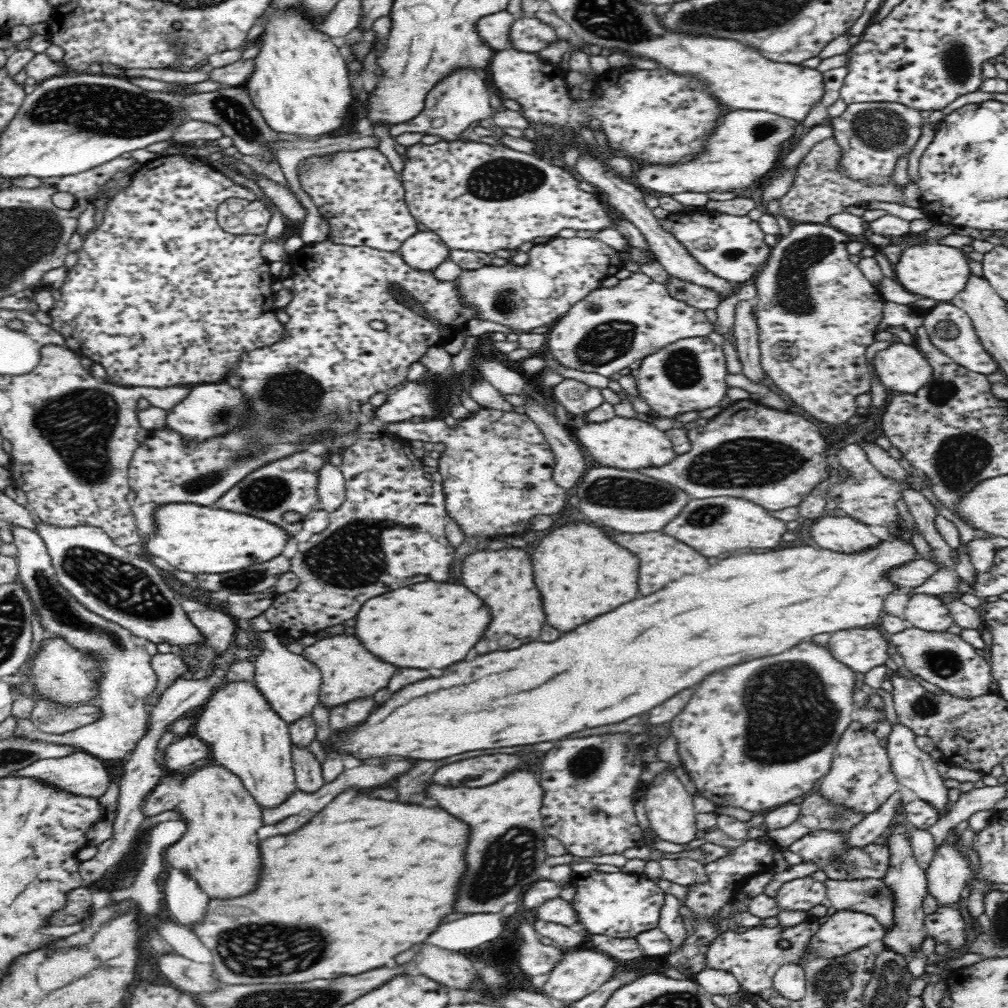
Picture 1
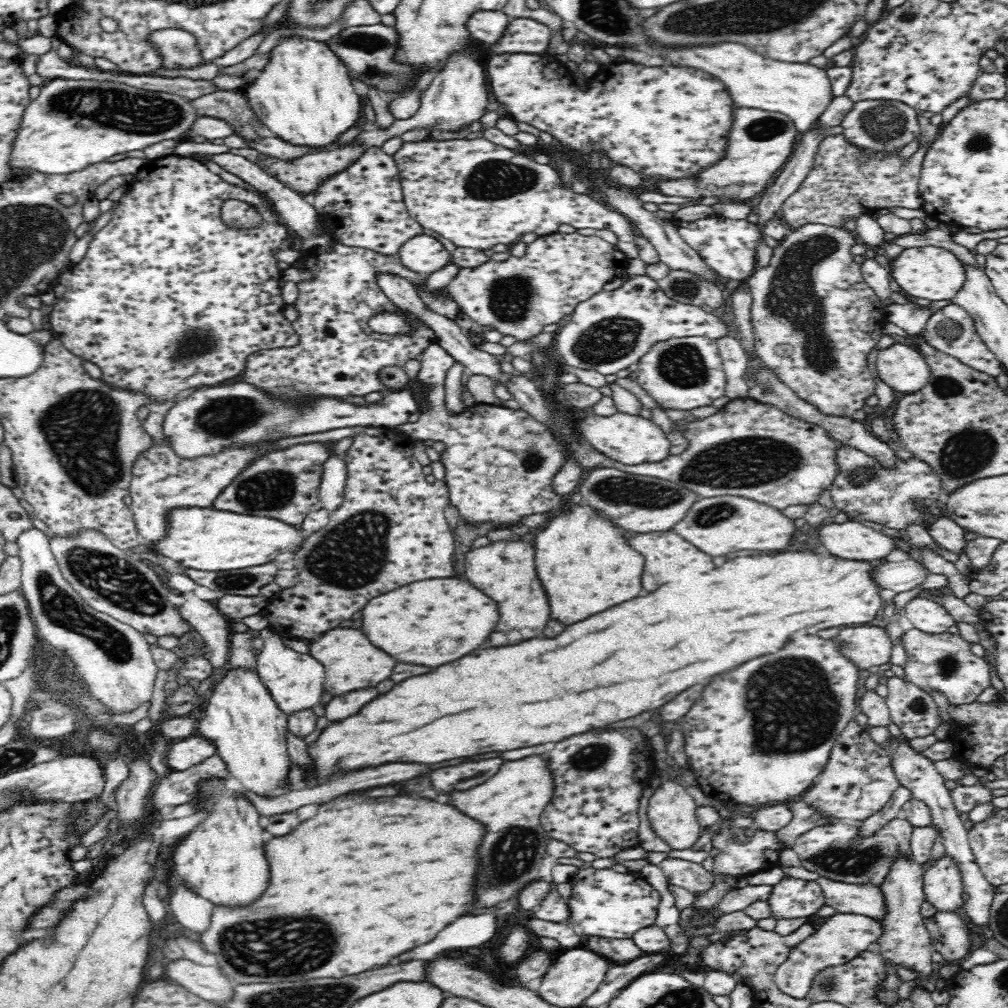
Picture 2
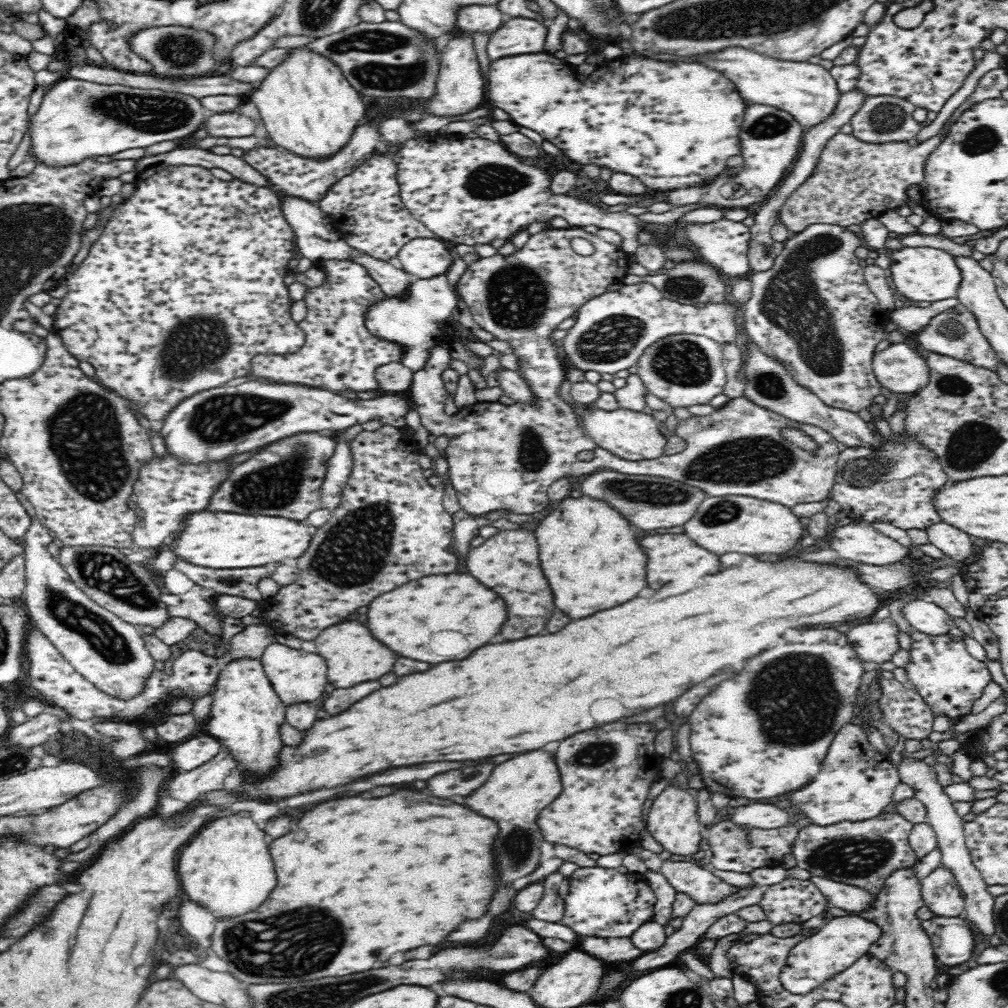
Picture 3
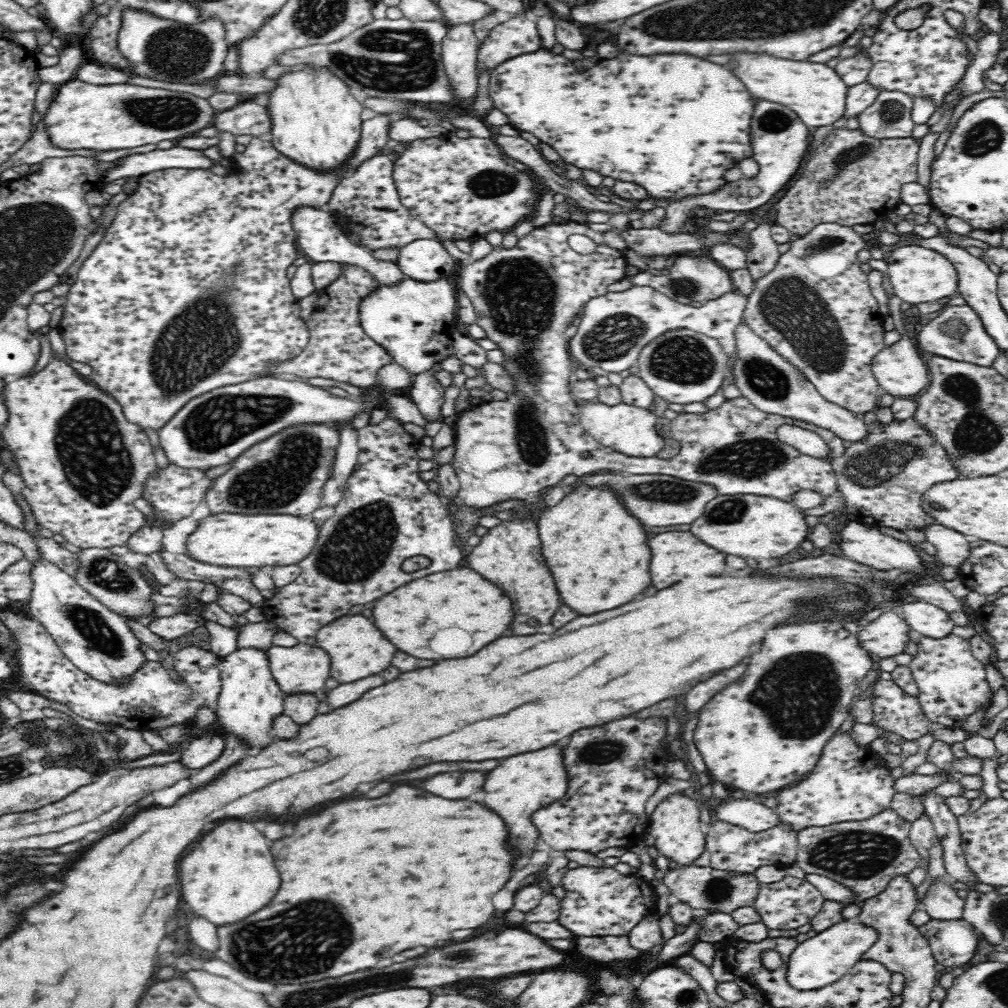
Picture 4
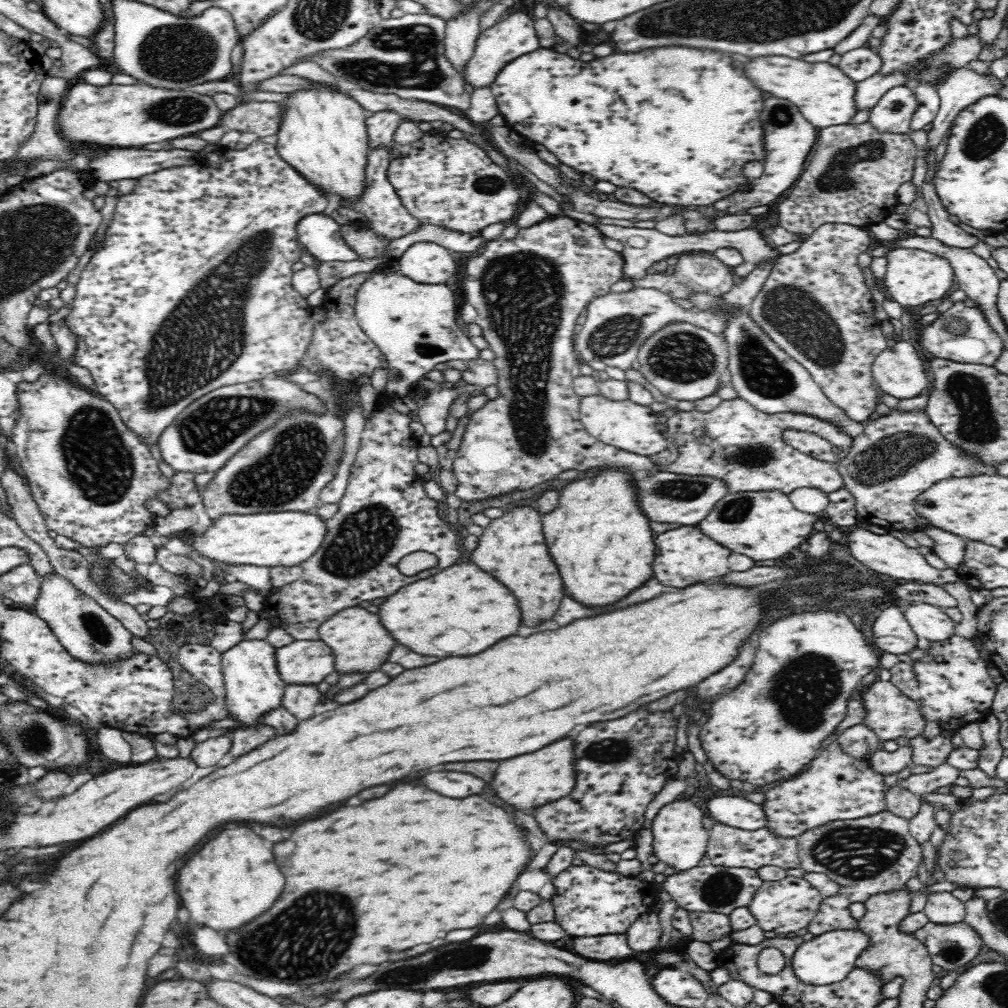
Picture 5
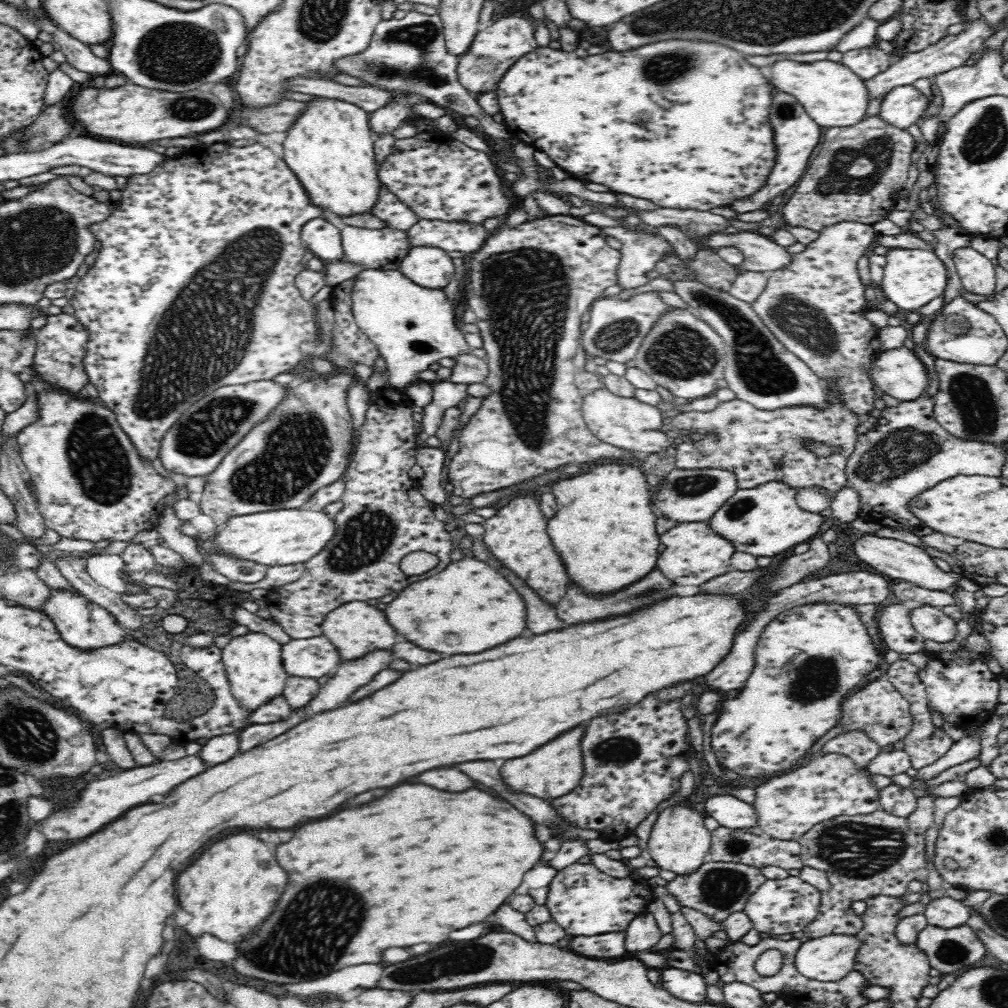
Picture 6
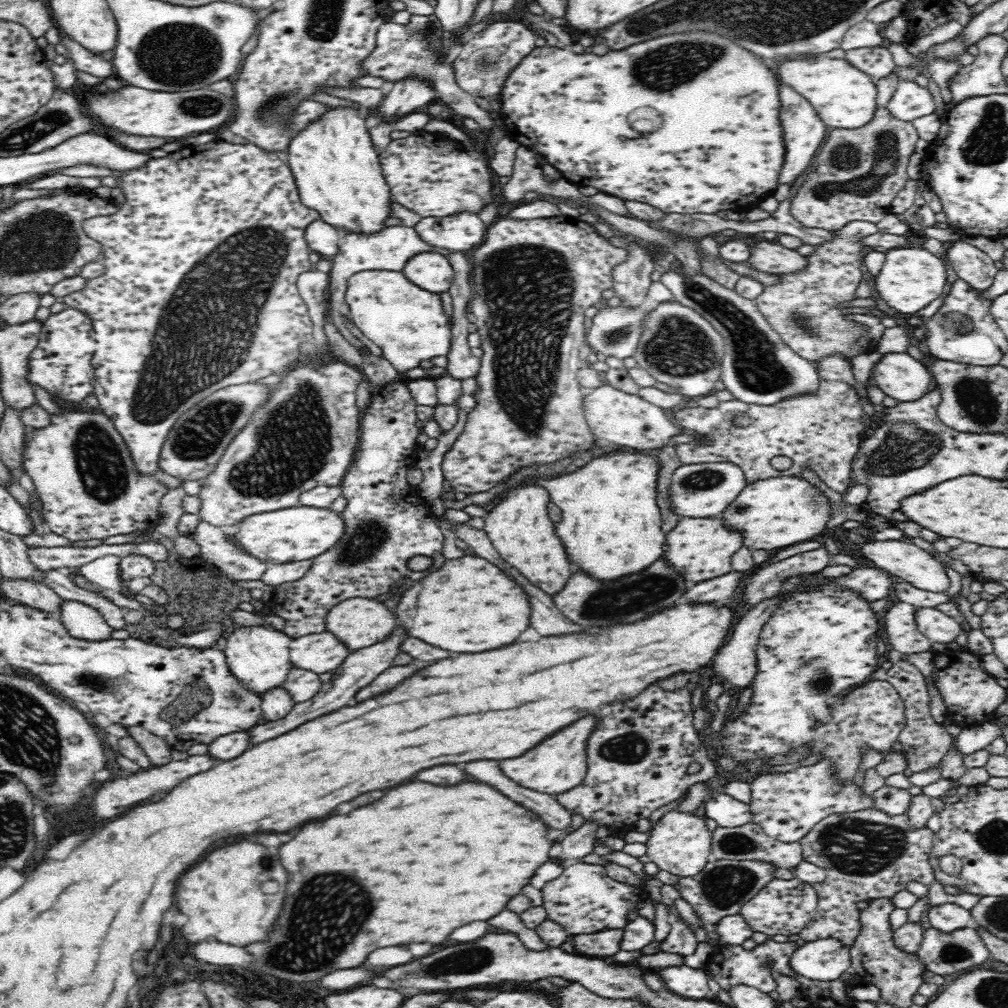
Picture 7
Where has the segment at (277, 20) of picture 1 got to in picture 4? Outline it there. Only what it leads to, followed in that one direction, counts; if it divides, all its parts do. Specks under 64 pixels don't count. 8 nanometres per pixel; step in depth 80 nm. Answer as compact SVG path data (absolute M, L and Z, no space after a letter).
M308 65L296 67L292 74L286 74L278 79L278 86L274 92L264 94L263 104L268 104L270 111L270 119L272 119L271 144L275 150L282 155L292 159L308 169L314 171L335 171L353 157L360 142L362 120L362 110L364 107L354 96L350 94L349 87L337 78L330 69L316 65Z

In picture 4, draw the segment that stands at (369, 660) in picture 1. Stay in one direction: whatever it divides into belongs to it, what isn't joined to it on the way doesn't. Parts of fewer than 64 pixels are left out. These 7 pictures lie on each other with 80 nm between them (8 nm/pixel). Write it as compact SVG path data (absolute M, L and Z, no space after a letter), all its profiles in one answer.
M362 613L345 615L320 628L316 643L329 654L330 674L341 683L354 682L370 674L380 674L390 666L390 660L396 654L396 646L386 642L380 630L376 630L372 618L367 618Z

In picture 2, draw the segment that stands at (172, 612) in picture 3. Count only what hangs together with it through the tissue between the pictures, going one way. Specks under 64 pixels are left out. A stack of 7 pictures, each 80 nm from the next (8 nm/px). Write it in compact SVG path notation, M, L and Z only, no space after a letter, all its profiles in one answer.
M194 591L184 594L182 605L174 606L180 617L203 636L212 650L209 661L213 668L220 668L229 660L228 640L231 639L230 620L217 609L213 602L200 600Z

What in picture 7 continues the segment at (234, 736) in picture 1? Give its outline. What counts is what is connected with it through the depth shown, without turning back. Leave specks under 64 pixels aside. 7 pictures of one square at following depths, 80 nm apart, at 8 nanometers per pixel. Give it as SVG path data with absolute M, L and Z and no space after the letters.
M241 626L230 630L227 636L227 645L223 650L232 674L235 674L245 685L262 696L272 688L283 686L291 661L290 644L294 640L286 635L284 630L276 630L271 626Z

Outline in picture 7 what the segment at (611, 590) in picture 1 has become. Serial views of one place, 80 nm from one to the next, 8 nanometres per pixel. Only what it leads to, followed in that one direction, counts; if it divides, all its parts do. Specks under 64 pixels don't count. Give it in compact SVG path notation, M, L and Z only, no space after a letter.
M615 449L593 456L575 471L540 481L549 492L551 501L562 510L562 521L556 523L555 531L578 568L598 580L616 580L640 572L661 558L667 549L667 533L663 531L663 518L657 501L660 469L660 461L652 452Z

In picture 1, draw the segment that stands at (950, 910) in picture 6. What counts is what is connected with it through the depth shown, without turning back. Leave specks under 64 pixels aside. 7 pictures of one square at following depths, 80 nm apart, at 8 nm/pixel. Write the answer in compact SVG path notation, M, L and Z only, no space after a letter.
M948 839L940 848L935 849L925 875L927 893L936 899L938 906L950 906L960 900L962 889L968 878L972 878L969 863L955 846L951 846Z

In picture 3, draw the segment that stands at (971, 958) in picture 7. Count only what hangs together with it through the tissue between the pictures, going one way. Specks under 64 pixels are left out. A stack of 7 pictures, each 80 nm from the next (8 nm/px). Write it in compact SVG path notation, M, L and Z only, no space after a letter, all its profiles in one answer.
M935 916L922 921L922 929L931 938L934 954L944 969L959 966L974 958L974 934L962 916Z

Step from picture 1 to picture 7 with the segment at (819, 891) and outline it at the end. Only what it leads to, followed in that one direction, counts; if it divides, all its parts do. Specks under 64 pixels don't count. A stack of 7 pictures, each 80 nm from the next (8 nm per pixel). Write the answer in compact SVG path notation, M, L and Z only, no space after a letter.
M798 877L771 880L752 900L738 908L753 932L762 932L773 937L776 934L790 936L804 930L807 922L816 914L818 897L814 887Z

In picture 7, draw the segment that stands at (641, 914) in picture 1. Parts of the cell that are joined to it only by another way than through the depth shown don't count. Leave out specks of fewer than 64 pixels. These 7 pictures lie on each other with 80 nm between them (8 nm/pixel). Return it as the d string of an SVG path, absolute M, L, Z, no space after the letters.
M580 861L567 866L560 876L552 878L542 888L548 919L562 924L570 934L590 934L606 928L624 928L628 912L636 909L636 902L649 899L644 888L614 880L604 865Z

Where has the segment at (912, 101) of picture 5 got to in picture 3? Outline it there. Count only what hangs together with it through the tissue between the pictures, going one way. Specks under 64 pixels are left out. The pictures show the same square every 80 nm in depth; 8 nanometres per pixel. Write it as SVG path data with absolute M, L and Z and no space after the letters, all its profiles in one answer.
M870 96L866 104L852 116L852 134L868 143L907 142L914 139L921 125L913 118L915 105L898 96Z

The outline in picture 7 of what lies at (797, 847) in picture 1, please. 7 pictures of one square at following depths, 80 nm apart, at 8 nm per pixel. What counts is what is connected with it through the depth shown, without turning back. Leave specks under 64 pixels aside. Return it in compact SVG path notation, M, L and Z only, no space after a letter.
M874 808L831 814L818 822L800 844L803 860L824 868L826 878L812 884L818 897L816 914L798 933L800 943L835 938L850 950L861 929L858 902L890 898L912 880L927 885L935 879L928 862L934 833L927 826L912 826L906 813L892 816Z

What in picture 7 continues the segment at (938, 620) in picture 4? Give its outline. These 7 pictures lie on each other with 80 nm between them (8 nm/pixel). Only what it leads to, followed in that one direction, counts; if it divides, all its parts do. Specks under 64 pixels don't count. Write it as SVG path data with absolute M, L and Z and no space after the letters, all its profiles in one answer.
M922 608L916 611L918 631L932 643L949 645L956 641L962 627L954 617L947 616L935 608Z

